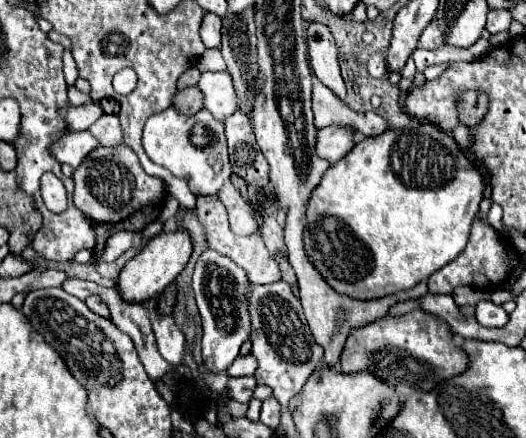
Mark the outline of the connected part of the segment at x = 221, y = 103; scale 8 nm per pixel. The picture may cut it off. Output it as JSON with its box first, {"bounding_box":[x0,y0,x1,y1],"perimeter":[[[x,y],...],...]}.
{"bounding_box":[197,72,235,120],"perimeter":[[[203,72],[197,88],[203,92],[203,108],[217,120],[235,112],[235,90],[229,72]]]}

